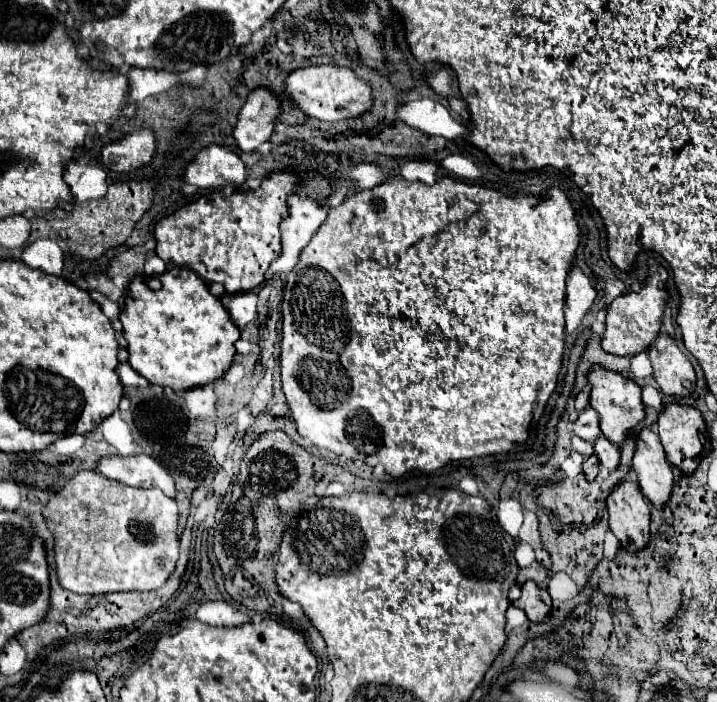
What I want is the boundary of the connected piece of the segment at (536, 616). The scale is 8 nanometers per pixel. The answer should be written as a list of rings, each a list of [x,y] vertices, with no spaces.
[[[529,580],[521,586],[521,598],[515,600],[513,604],[521,608],[531,622],[541,622],[551,610],[551,596],[547,594],[545,588]]]

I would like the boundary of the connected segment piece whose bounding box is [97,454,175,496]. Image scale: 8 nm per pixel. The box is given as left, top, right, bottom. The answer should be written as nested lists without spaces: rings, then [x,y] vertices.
[[[105,456],[97,462],[97,470],[113,480],[119,480],[127,486],[139,488],[161,488],[167,496],[175,496],[175,482],[169,472],[151,456]]]

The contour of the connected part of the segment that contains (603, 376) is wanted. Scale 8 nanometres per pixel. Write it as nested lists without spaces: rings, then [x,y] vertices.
[[[593,366],[591,372],[587,374],[587,380],[591,384],[589,404],[599,414],[599,426],[603,436],[609,438],[613,444],[621,444],[627,432],[645,416],[645,406],[641,402],[641,388],[631,378],[605,366]]]

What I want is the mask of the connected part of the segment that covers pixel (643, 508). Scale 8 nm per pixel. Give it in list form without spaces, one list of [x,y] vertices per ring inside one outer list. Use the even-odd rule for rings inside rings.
[[[621,482],[613,488],[613,492],[607,498],[607,510],[609,510],[609,528],[619,538],[621,548],[627,552],[637,552],[649,542],[649,502],[643,500],[643,492],[637,482]]]

